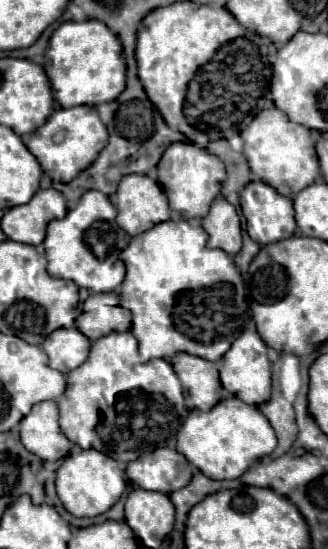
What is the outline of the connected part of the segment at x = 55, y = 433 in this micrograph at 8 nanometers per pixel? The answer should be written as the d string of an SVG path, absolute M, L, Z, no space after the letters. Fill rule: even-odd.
M42 401L20 421L22 445L44 461L58 461L68 455L72 443L64 437L58 425L58 405Z

